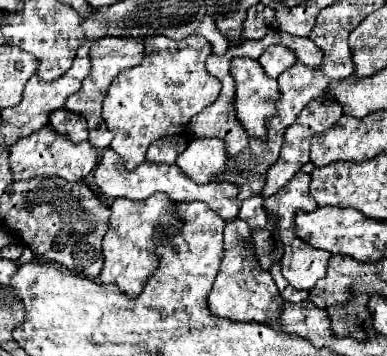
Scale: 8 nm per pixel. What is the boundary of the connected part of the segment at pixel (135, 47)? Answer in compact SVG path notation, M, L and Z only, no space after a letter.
M105 36L101 40L97 40L93 46L91 46L91 62L93 62L93 68L91 68L91 74L87 76L87 80L83 80L83 86L81 90L71 96L67 102L65 102L65 108L71 110L71 112L77 112L81 114L87 124L89 124L89 142L103 150L111 144L113 140L113 134L107 130L107 126L103 124L103 116L101 116L101 102L103 98L107 96L109 92L109 86L111 82L115 80L115 76L131 66L137 66L143 62L143 44L145 38L115 38L115 36Z

